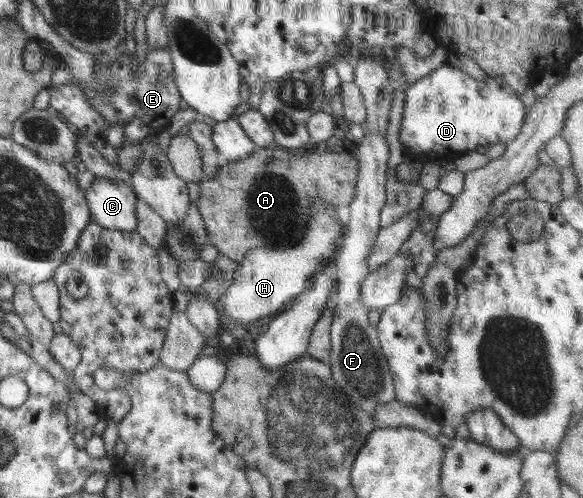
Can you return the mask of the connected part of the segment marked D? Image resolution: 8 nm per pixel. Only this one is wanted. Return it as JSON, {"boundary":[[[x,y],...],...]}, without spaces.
{"boundary":[[[446,63],[406,88],[399,140],[410,151],[427,155],[440,154],[444,158],[452,158],[453,161],[467,151],[476,150],[478,145],[488,148],[492,143],[500,141],[508,144],[519,135],[525,122],[524,104],[520,96],[509,85],[500,83],[498,78],[487,75],[483,80],[476,80],[468,73]]]}

